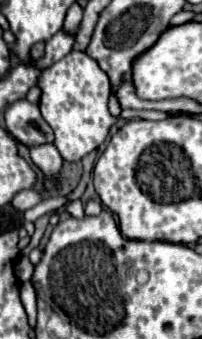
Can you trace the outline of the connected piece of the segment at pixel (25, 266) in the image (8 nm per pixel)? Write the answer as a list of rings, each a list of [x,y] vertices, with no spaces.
[[[22,255],[16,263],[16,277],[24,283],[24,281],[32,279],[32,273],[34,273],[34,265],[30,263],[30,259],[26,255]]]

